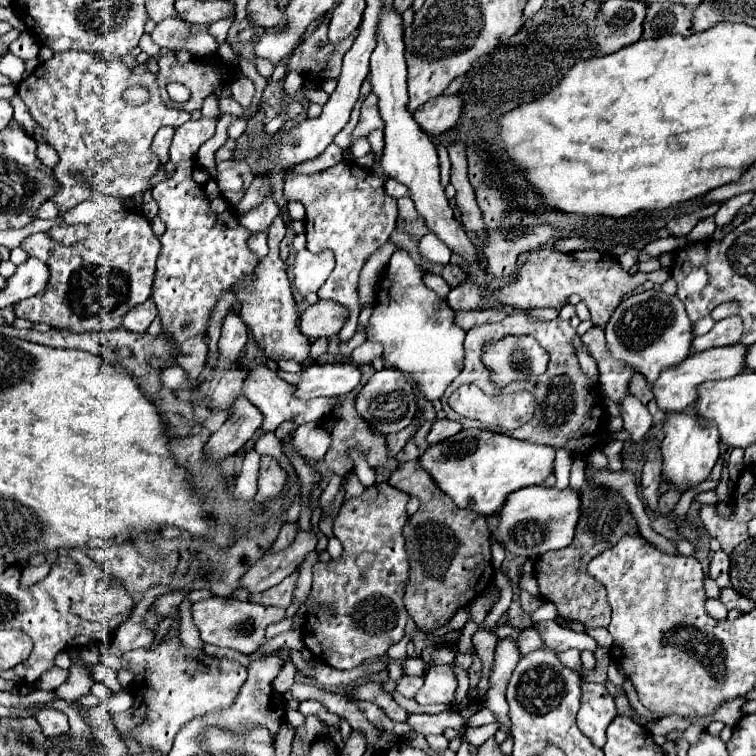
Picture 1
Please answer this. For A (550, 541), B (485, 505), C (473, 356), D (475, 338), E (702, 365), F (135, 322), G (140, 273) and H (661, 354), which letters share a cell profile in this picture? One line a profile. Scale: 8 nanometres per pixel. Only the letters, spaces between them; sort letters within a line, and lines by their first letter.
A
B
C D
E
F
G
H

